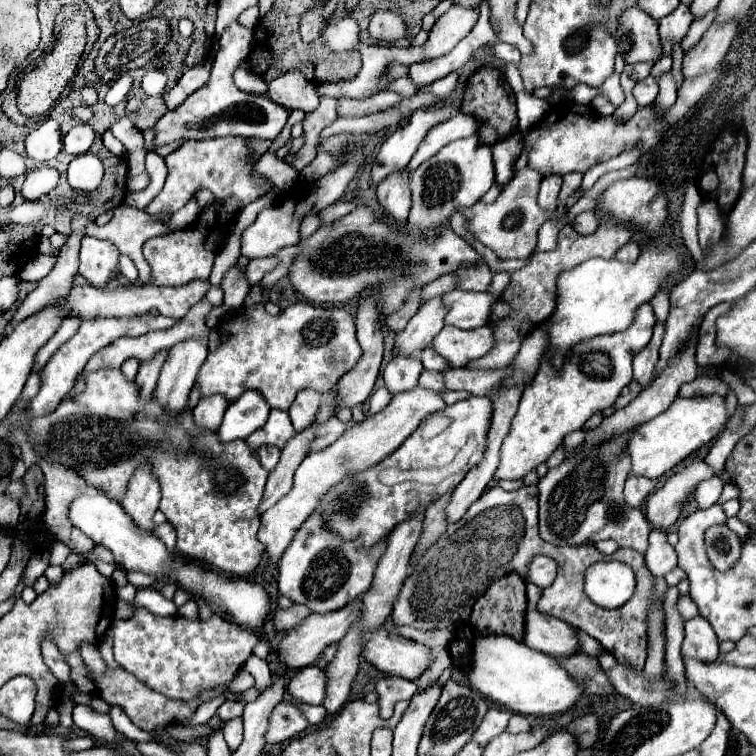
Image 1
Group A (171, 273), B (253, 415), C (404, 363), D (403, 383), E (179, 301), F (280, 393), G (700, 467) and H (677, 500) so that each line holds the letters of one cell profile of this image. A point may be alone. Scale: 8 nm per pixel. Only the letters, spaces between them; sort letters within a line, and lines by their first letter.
A
B
C D
E
F
G H

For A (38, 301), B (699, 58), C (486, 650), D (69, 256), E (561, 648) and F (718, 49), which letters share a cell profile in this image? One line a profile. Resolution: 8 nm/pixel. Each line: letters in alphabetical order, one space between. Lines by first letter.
A D
B F
C
E

